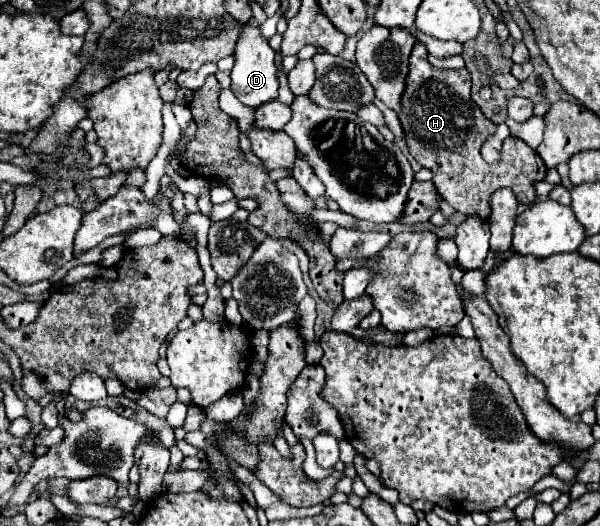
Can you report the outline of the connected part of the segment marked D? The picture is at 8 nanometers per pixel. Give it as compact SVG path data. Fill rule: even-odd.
M244 25L244 31L236 43L236 51L234 51L236 63L232 69L232 85L230 89L234 91L234 95L248 107L256 109L272 99L278 97L278 69L274 63L274 51L268 47L268 41L260 35L258 27L252 25Z

